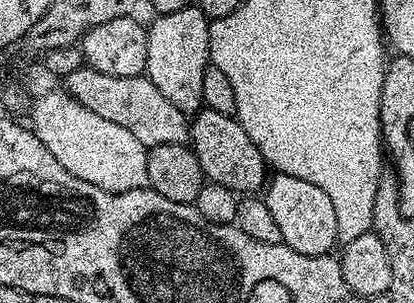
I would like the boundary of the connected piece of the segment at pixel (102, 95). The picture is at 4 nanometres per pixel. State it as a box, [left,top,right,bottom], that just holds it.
[65,66,191,149]

